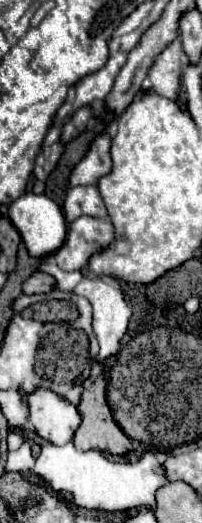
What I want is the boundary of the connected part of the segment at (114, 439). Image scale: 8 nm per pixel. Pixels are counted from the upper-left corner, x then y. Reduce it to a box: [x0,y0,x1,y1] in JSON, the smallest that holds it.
[73,363,133,455]

